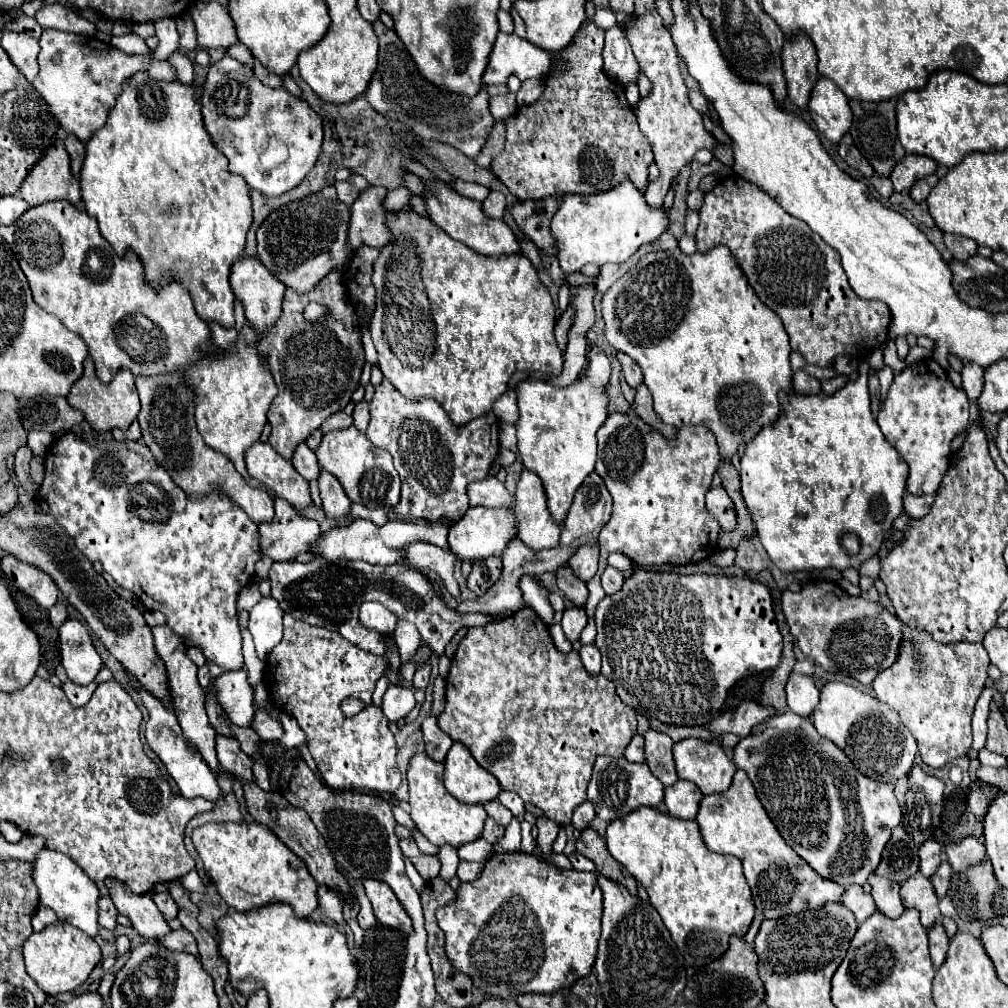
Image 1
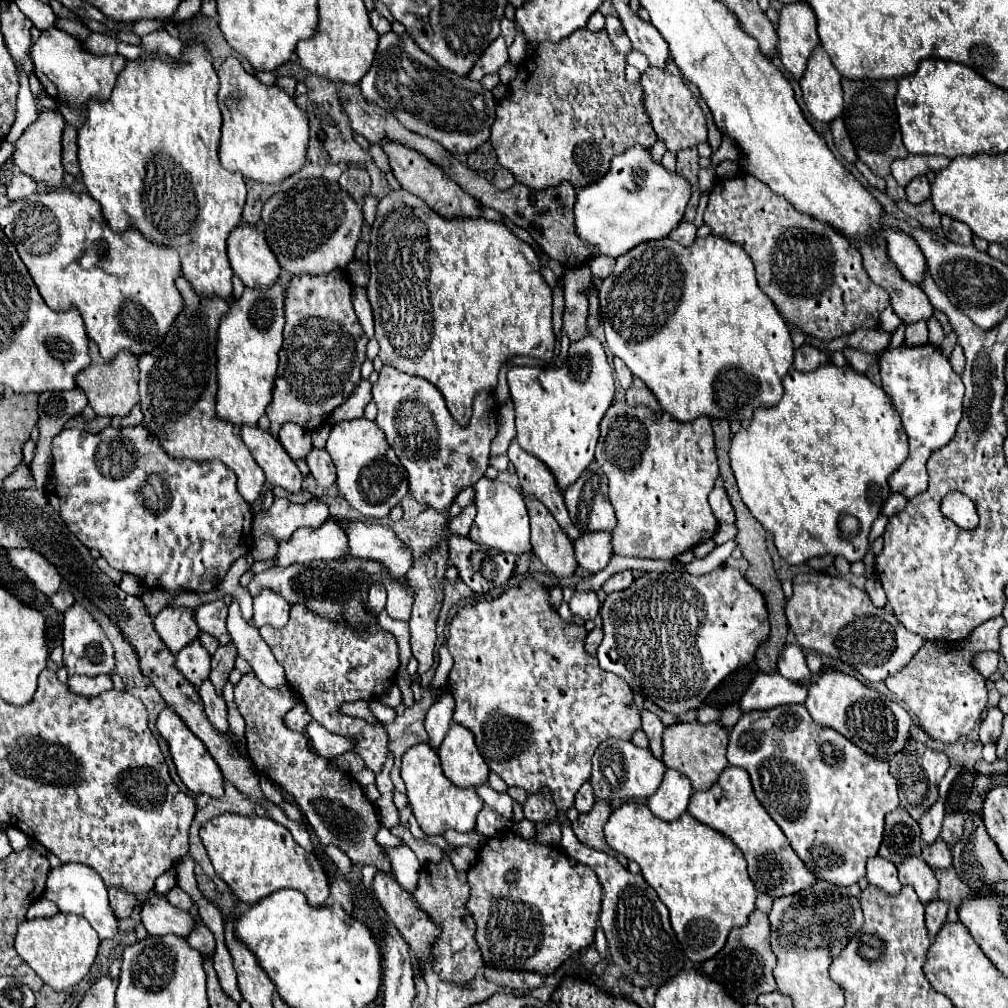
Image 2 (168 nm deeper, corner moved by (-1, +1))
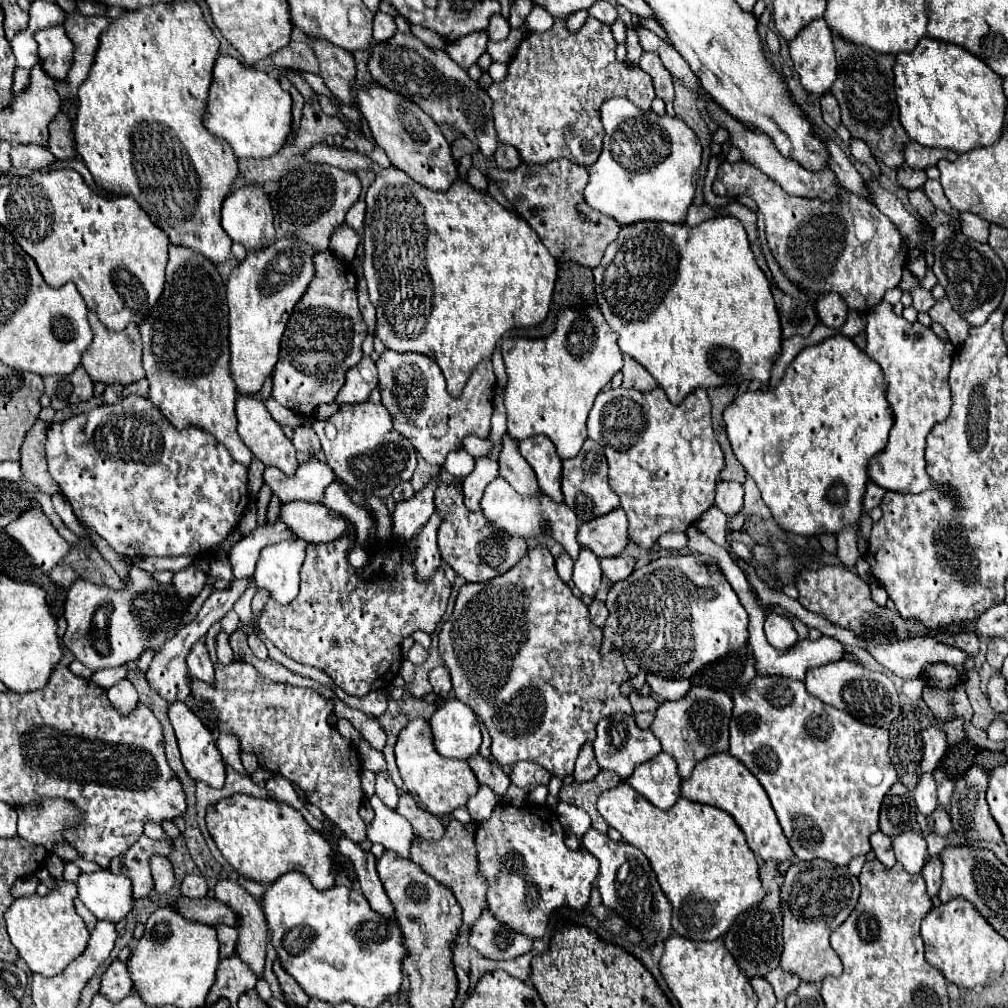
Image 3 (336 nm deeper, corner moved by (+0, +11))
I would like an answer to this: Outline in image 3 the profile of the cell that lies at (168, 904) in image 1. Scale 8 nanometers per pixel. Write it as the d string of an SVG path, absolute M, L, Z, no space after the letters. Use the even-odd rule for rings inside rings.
M187 875L187 877L183 879L181 893L183 893L185 897L189 897L189 899L199 899L199 897L205 897L207 891L209 891L209 887L207 887L205 877L201 877L201 875Z

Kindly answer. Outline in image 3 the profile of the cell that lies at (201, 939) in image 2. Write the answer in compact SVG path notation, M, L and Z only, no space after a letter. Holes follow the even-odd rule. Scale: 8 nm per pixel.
M217 925L217 933L219 933L219 943L221 943L221 959L227 959L235 953L235 945L237 945L237 929L229 927L229 925Z

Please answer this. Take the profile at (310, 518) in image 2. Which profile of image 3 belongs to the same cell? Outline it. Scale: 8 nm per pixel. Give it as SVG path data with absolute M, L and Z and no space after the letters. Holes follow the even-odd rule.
M309 457L307 461L299 463L293 475L285 475L275 467L267 467L263 473L263 483L271 487L271 491L283 501L315 501L323 499L323 491L329 483L335 481L335 473L327 467L325 461L317 457Z

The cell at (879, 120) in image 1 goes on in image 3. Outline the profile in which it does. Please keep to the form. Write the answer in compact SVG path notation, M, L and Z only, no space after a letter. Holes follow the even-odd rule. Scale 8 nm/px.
M833 33L833 43L837 51L837 79L831 85L831 93L839 101L843 125L851 131L851 137L867 143L879 163L887 167L899 167L903 163L903 147L907 145L909 135L899 123L899 107L895 101L895 55L879 55L869 47L859 47L857 43L845 41L837 33Z

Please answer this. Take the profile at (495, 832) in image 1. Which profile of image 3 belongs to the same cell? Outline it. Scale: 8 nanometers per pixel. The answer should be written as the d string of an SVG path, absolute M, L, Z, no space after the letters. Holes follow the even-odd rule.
M479 787L479 791L467 801L467 811L473 821L483 821L491 817L495 805L499 803L499 797L489 787Z

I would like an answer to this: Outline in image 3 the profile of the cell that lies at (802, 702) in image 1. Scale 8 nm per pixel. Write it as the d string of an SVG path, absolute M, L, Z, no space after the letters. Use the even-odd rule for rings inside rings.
M769 613L765 619L765 635L775 649L789 649L797 643L797 633L791 621L775 613Z

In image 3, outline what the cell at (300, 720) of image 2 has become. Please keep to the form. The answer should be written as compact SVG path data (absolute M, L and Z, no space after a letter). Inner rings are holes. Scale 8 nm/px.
M340 687L334 690L336 695L340 695L340 699L348 699L348 705L354 709L363 711L370 717L377 718L383 714L388 706L388 700L385 696L385 689L369 692L364 698L351 696L343 691Z

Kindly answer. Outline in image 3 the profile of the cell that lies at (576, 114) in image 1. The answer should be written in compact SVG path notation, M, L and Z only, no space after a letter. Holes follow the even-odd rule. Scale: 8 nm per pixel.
M591 17L577 33L569 33L565 29L565 23L559 19L555 19L549 31L527 33L509 63L507 79L501 83L491 83L491 87L487 89L493 101L493 119L499 141L513 145L521 153L521 159L529 165L549 163L559 157L571 157L583 167L593 165L601 153L603 143L603 125L599 119L601 103L611 97L627 97L637 107L641 107L641 111L649 111L651 101L655 97L651 77L639 67L631 67L627 63L617 61L615 47L617 43L611 35L609 25L599 23Z

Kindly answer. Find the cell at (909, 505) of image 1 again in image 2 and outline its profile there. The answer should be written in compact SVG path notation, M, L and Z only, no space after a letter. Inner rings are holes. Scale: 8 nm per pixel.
M892 493L890 495L890 499L886 501L886 505L882 507L882 513L884 515L888 515L888 517L894 517L896 513L900 513L900 511L904 511L904 505L908 503L908 499L906 497L902 497L900 493Z

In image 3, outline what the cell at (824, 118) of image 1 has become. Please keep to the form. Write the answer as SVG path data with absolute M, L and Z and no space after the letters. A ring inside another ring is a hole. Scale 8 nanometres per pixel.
M825 19L805 25L799 37L789 43L793 67L809 93L823 95L837 79L835 49Z

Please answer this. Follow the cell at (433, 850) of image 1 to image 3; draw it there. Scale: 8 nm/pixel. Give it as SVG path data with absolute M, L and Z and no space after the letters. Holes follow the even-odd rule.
M361 737L361 743L357 747L359 751L359 757L361 757L361 763L365 769L369 771L381 771L381 769L387 769L387 763L385 763L385 757L381 751L375 751L363 737Z

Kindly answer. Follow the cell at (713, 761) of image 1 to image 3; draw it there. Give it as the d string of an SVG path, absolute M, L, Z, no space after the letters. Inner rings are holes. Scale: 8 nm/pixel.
M693 685L689 693L679 701L663 701L657 707L655 719L651 723L653 735L661 741L661 747L665 753L671 753L677 761L677 771L683 775L681 779L687 779L693 771L693 767L713 755L727 751L729 747L729 719L731 719L733 701L729 693L721 689L711 689L705 685Z

